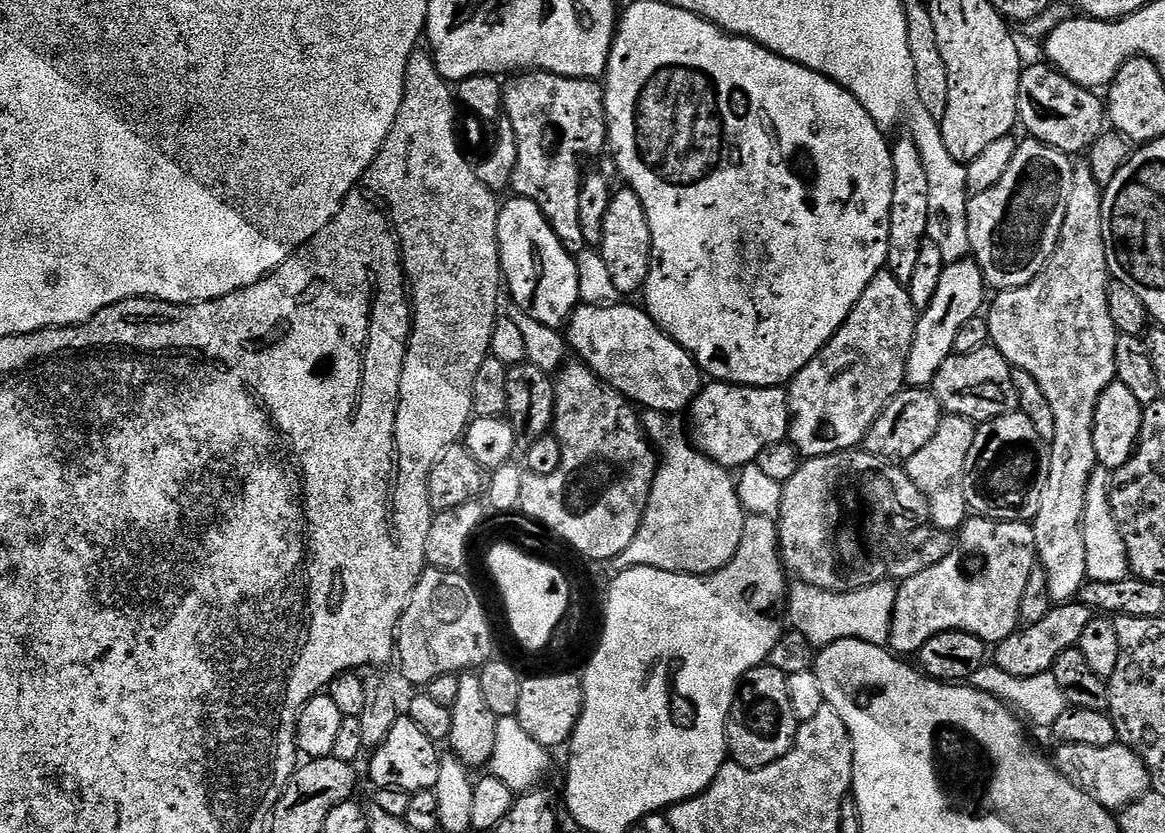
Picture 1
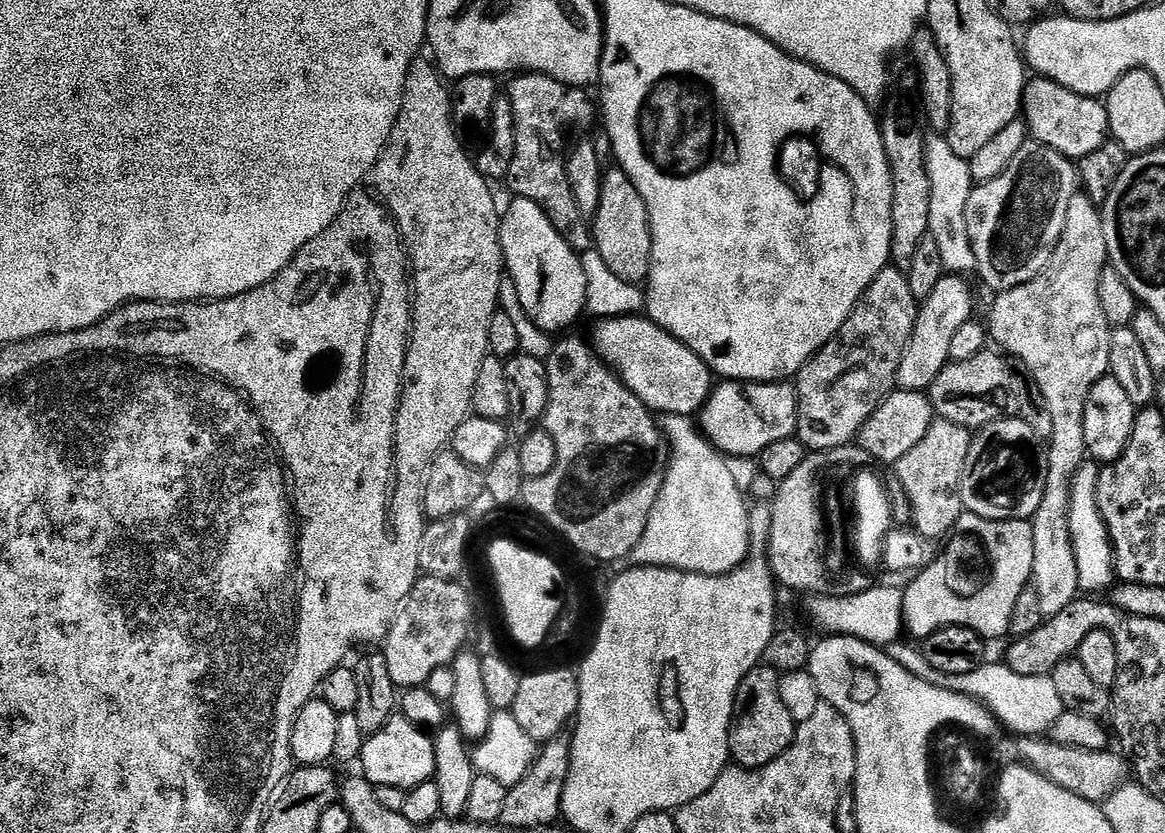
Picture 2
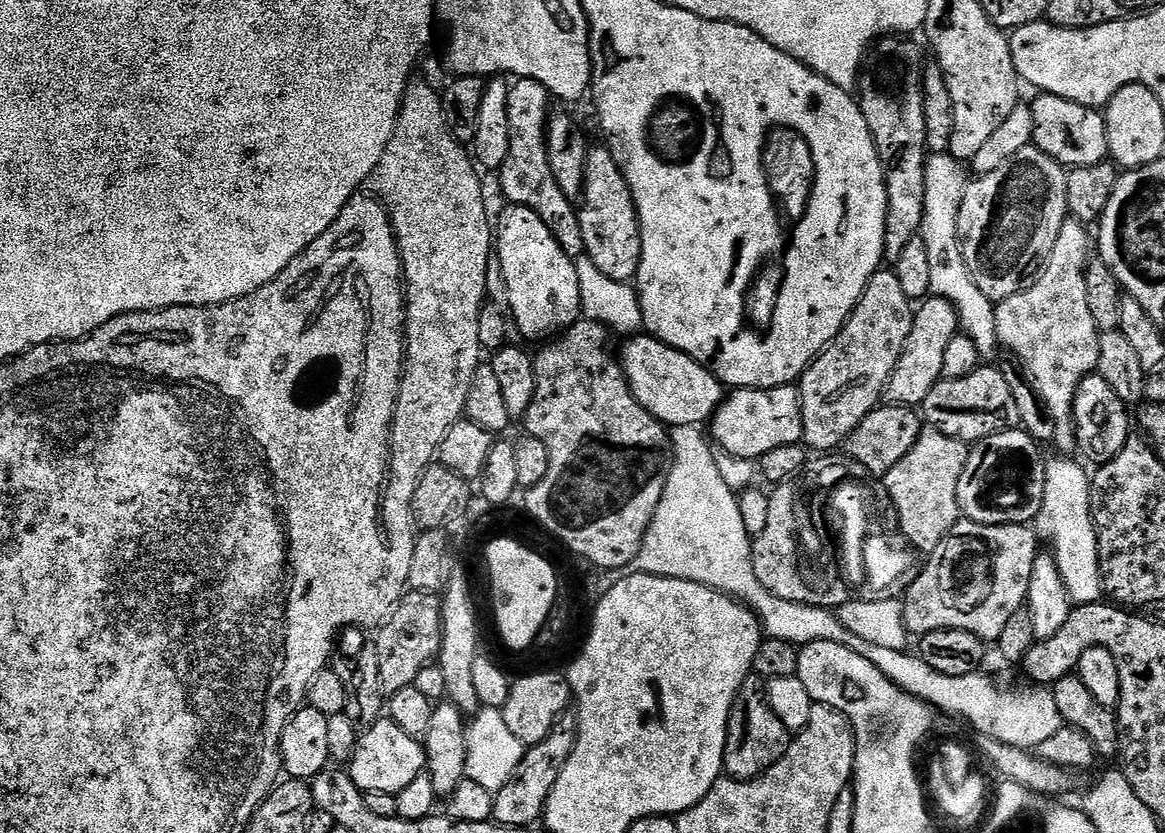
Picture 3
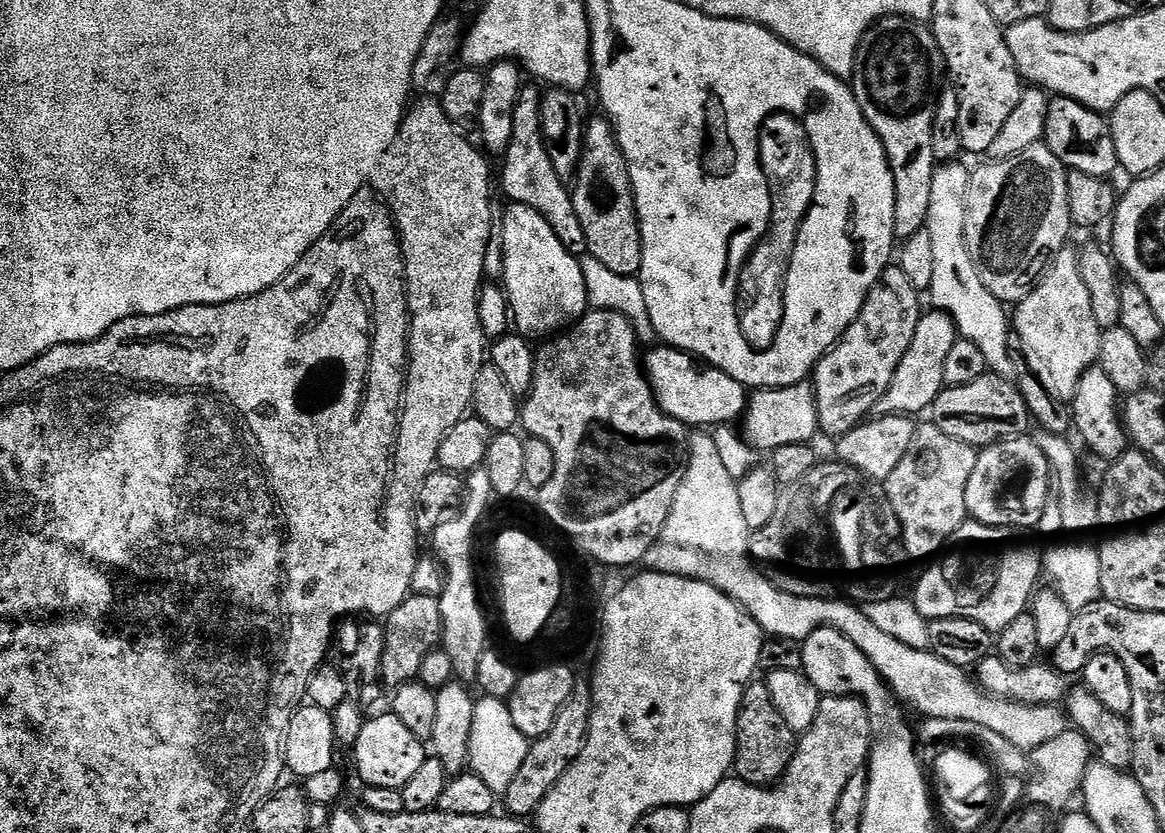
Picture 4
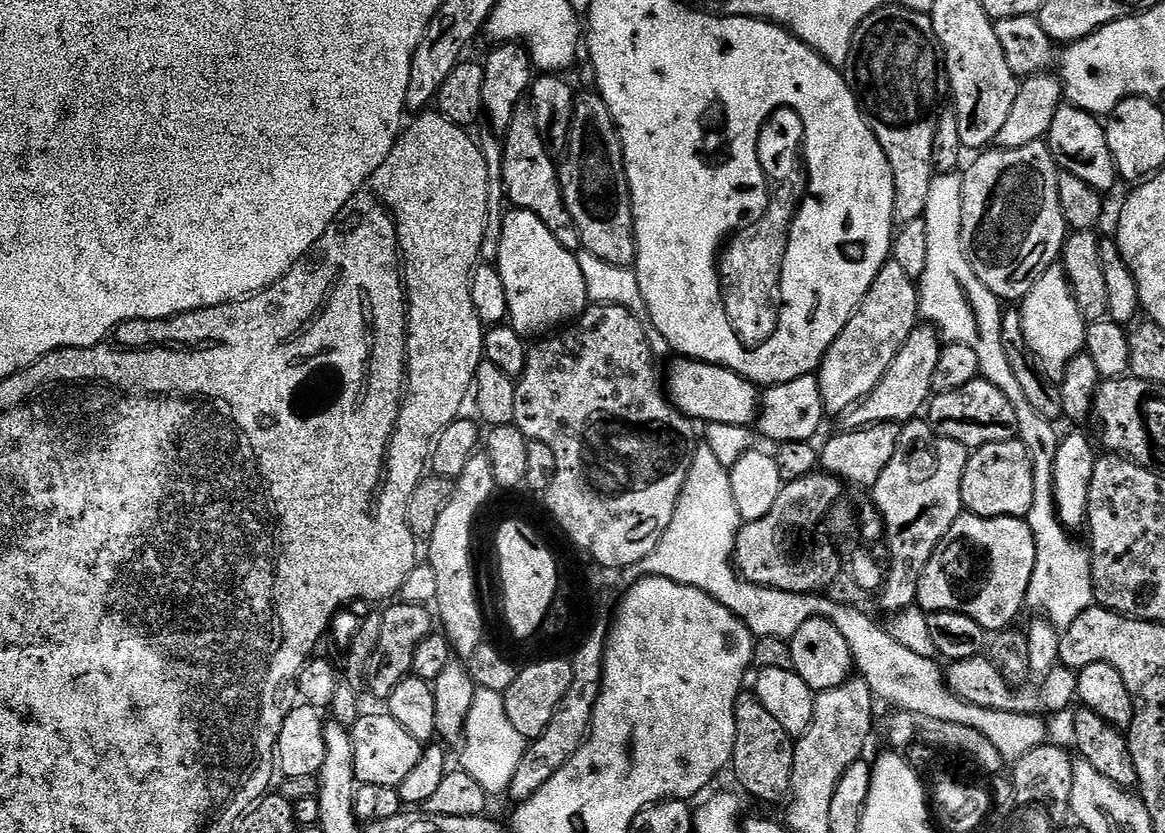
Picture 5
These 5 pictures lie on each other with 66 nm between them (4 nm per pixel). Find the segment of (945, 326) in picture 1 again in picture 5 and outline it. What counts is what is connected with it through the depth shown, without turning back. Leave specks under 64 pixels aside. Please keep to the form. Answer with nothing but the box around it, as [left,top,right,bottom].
[843,323,942,432]

